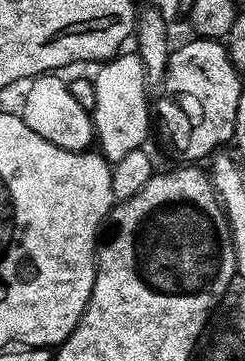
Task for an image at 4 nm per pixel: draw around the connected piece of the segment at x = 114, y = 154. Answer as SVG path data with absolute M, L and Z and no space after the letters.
M118 53L113 58L104 60L96 68L97 76L93 79L91 116L95 143L100 154L113 165L132 150L144 148L145 138L149 135L149 123L151 127L151 91L145 82L143 61L136 53L125 54Z

